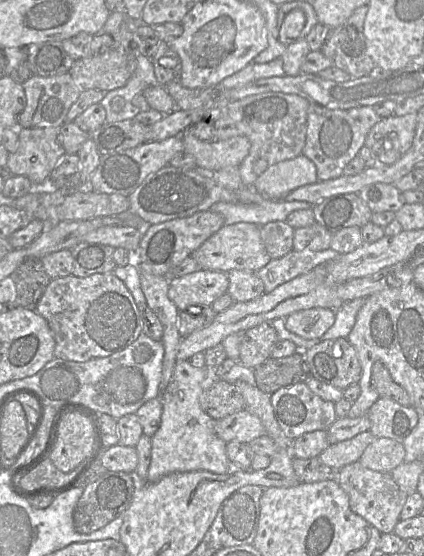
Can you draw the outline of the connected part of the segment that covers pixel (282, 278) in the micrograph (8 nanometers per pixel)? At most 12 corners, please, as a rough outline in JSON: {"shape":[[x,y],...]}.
{"shape":[[292,250],[271,259],[256,274],[265,293],[338,256],[322,251]]}

